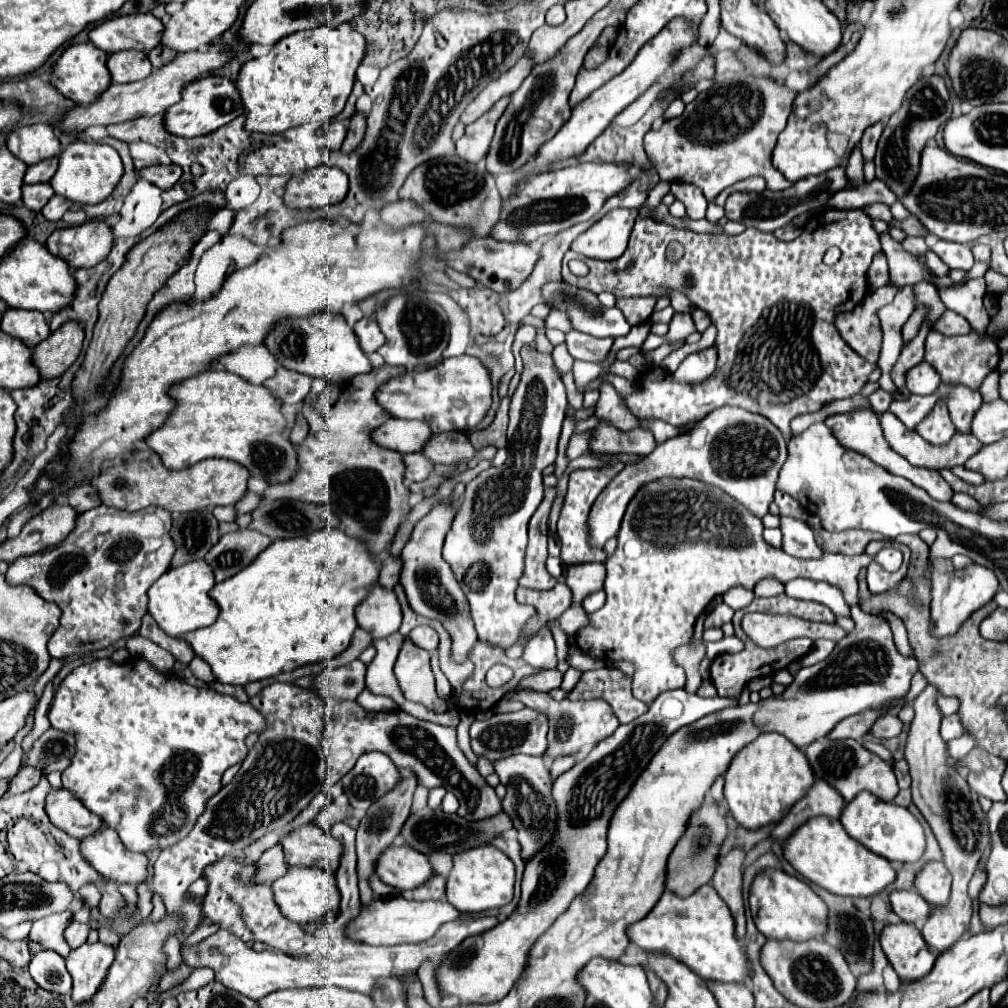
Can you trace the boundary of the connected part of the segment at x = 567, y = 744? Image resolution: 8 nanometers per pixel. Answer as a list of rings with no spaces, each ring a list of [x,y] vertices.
[[[521,689],[507,699],[521,701],[527,707],[553,719],[553,731],[549,731],[549,749],[547,749],[549,759],[555,759],[557,755],[579,753],[583,747],[597,745],[599,741],[609,737],[615,731],[615,727],[619,725],[619,719],[615,717],[615,713],[607,701],[569,701],[569,699],[555,701],[547,693],[539,693],[533,689]]]

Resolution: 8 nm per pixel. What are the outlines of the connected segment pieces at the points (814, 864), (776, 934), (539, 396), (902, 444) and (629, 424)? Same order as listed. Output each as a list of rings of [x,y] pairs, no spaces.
[[[811,817],[811,821],[805,821],[793,837],[787,837],[783,843],[783,857],[793,865],[793,869],[797,873],[801,873],[805,879],[813,881],[815,885],[835,893],[835,895],[853,895],[853,897],[867,897],[873,893],[879,893],[881,889],[885,889],[891,881],[895,881],[895,869],[893,865],[881,857],[875,855],[873,851],[869,851],[867,847],[863,847],[861,843],[857,843],[855,839],[851,839],[845,831],[843,825],[835,819],[829,817]]]
[[[767,867],[755,875],[749,889],[749,909],[757,929],[767,939],[777,941],[821,939],[823,929],[827,927],[827,905],[823,903],[823,899],[805,881],[773,867]]]
[[[525,345],[521,349],[521,357],[525,363],[525,371],[521,375],[519,387],[513,393],[511,405],[509,405],[507,461],[501,467],[489,467],[487,471],[481,471],[471,483],[467,483],[463,503],[453,521],[451,531],[447,533],[445,547],[443,547],[443,557],[453,567],[457,581],[461,583],[461,589],[467,595],[471,617],[479,633],[479,639],[491,645],[499,645],[503,649],[511,647],[519,639],[521,627],[531,617],[531,613],[535,613],[531,605],[517,603],[515,589],[517,589],[519,577],[523,575],[523,561],[525,561],[525,547],[527,547],[527,523],[543,499],[543,469],[553,465],[557,459],[557,443],[559,443],[561,423],[563,423],[565,409],[567,409],[565,387],[553,365],[551,355],[543,355],[531,345]]]
[[[885,411],[883,415],[879,415],[881,419],[881,427],[883,427],[883,433],[887,437],[887,441],[891,443],[891,447],[901,453],[911,465],[917,465],[917,467],[931,467],[931,469],[943,469],[943,467],[955,467],[955,465],[963,465],[969,457],[973,457],[979,449],[981,449],[981,441],[971,435],[971,433],[959,433],[955,431],[955,435],[951,437],[949,443],[945,445],[933,445],[933,443],[927,443],[923,441],[923,437],[911,429],[907,429],[893,413]]]
[[[607,383],[601,387],[601,397],[595,407],[595,417],[599,421],[611,423],[619,431],[629,432],[638,428],[637,418],[623,404],[619,393]]]

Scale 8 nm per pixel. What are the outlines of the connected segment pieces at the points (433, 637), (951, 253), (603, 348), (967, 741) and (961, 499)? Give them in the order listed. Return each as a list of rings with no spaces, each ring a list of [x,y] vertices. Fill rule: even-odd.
[[[417,625],[411,633],[409,633],[411,641],[427,651],[433,651],[439,645],[439,635],[431,625]]]
[[[939,239],[937,243],[931,245],[931,251],[935,251],[949,269],[969,271],[969,269],[973,267],[973,263],[975,263],[969,245],[949,243],[949,241],[941,241],[941,239]]]
[[[569,331],[565,337],[567,349],[571,353],[573,359],[581,359],[581,361],[603,361],[613,345],[613,337],[591,337],[579,331]]]
[[[963,733],[959,739],[953,739],[947,743],[947,749],[949,749],[947,753],[953,759],[959,759],[959,757],[965,757],[973,747],[975,747],[975,739],[969,733]]]
[[[955,493],[955,495],[951,497],[951,503],[953,503],[953,505],[957,505],[959,509],[973,511],[973,513],[979,513],[979,509],[981,509],[981,505],[979,505],[979,503],[977,503],[973,497],[963,495],[963,493]]]

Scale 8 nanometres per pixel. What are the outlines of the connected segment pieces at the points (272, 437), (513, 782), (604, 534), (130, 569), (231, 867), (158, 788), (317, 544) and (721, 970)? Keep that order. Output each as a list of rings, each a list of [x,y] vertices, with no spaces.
[[[205,371],[197,373],[185,381],[179,381],[177,385],[171,385],[169,389],[171,399],[175,399],[175,409],[167,415],[165,423],[149,433],[145,443],[161,457],[163,467],[179,471],[187,469],[189,465],[195,465],[197,461],[221,457],[235,461],[243,465],[249,473],[263,477],[269,485],[273,483],[285,483],[295,475],[297,469],[297,451],[289,443],[289,439],[283,435],[287,421],[281,413],[279,401],[275,401],[275,395],[263,387],[263,385],[251,385],[243,381],[235,373],[223,373],[223,371]]]
[[[511,755],[505,757],[503,761],[495,761],[495,773],[499,775],[501,783],[507,787],[507,795],[503,799],[503,811],[511,817],[513,827],[519,833],[523,861],[529,861],[555,837],[557,809],[551,795],[553,779],[549,775],[545,761],[541,757],[531,757],[531,755]]]
[[[719,407],[703,417],[691,431],[681,433],[647,455],[637,465],[627,465],[597,497],[589,515],[591,543],[603,547],[605,541],[617,535],[627,503],[635,493],[657,479],[663,477],[691,477],[703,483],[721,487],[725,493],[735,497],[741,505],[747,505],[751,513],[763,517],[769,513],[773,501],[777,473],[787,459],[787,441],[783,433],[767,421],[767,417],[745,411],[741,407]]]
[[[99,505],[91,511],[85,511],[79,515],[77,519],[77,527],[73,529],[73,533],[69,533],[69,537],[59,543],[57,547],[39,553],[39,555],[25,555],[15,559],[13,563],[9,563],[7,569],[7,583],[11,585],[29,585],[39,597],[43,597],[45,601],[53,601],[59,609],[61,609],[61,619],[59,619],[59,627],[55,629],[55,633],[49,639],[49,653],[53,659],[61,659],[61,657],[69,657],[75,653],[87,653],[87,651],[99,651],[105,649],[113,643],[117,643],[123,637],[131,637],[139,631],[141,627],[141,619],[147,613],[147,591],[153,585],[155,579],[159,579],[159,575],[163,575],[169,569],[171,557],[175,553],[175,543],[169,535],[171,529],[171,513],[167,513],[161,507],[149,507],[143,509],[141,515],[155,515],[163,525],[165,531],[159,537],[149,537],[141,531],[135,533],[127,533],[127,537],[115,539],[115,541],[105,541],[101,547],[95,547],[93,551],[83,553],[83,547],[77,545],[77,539],[81,537],[81,533],[91,529],[91,521],[99,515],[105,513],[115,513],[115,509]]]
[[[227,855],[217,863],[207,865],[207,869],[203,871],[203,877],[207,879],[207,893],[201,899],[201,909],[205,917],[209,917],[213,923],[219,923],[221,929],[231,929],[231,933],[241,937],[246,944],[260,941],[273,949],[293,955],[307,953],[307,933],[297,923],[281,915],[279,907],[271,899],[271,889],[263,883],[255,883],[255,873],[257,867],[253,861],[245,861],[235,855]]]
[[[97,659],[97,661],[91,661],[87,665],[81,665],[77,669],[73,669],[59,685],[59,689],[55,691],[55,699],[51,703],[51,709],[49,709],[49,721],[51,721],[51,727],[59,729],[59,731],[67,731],[67,733],[75,733],[75,739],[77,739],[77,751],[73,755],[73,763],[71,767],[67,767],[63,771],[63,787],[73,791],[81,801],[83,805],[101,817],[103,825],[111,827],[117,831],[119,839],[123,841],[123,845],[129,849],[129,851],[135,851],[135,853],[144,853],[148,859],[153,858],[153,865],[156,862],[161,850],[179,843],[195,825],[197,817],[205,811],[205,805],[207,801],[221,789],[221,777],[223,773],[245,759],[247,755],[247,747],[245,747],[245,737],[253,731],[251,725],[259,725],[259,733],[263,733],[263,729],[267,727],[267,721],[265,717],[251,705],[251,703],[239,703],[237,699],[229,697],[229,695],[221,695],[217,691],[211,691],[211,689],[195,689],[191,685],[187,685],[185,681],[181,681],[179,677],[175,675],[169,675],[169,673],[159,673],[155,669],[151,669],[151,665],[147,665],[147,661],[141,661],[141,659],[131,659],[123,665],[117,665],[109,659]]]
[[[319,529],[319,533],[311,533],[307,537],[299,537],[299,539],[291,539],[291,541],[275,541],[271,543],[247,569],[239,571],[235,577],[229,577],[227,581],[215,583],[215,587],[211,589],[211,599],[217,603],[219,607],[219,617],[211,627],[205,629],[197,629],[193,633],[185,633],[179,639],[185,641],[191,649],[193,655],[201,657],[215,673],[215,677],[221,683],[229,683],[229,685],[247,685],[251,681],[261,681],[267,677],[275,677],[283,671],[293,671],[297,667],[303,667],[307,663],[317,663],[317,661],[329,661],[333,657],[337,657],[339,653],[343,653],[349,647],[349,641],[353,637],[353,631],[357,629],[357,621],[355,621],[355,607],[367,597],[371,585],[375,585],[379,579],[379,563],[367,553],[365,545],[353,537],[347,537],[343,533],[343,529]]]
[[[707,883],[689,897],[679,897],[673,891],[665,891],[647,917],[627,927],[627,937],[643,951],[667,951],[707,981],[739,983],[751,973],[751,969],[733,931],[735,923],[725,901]]]

